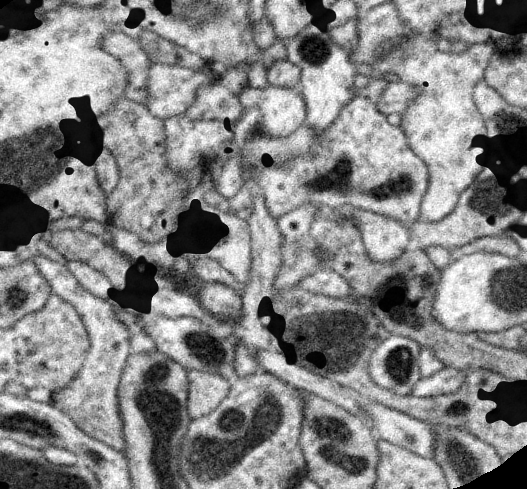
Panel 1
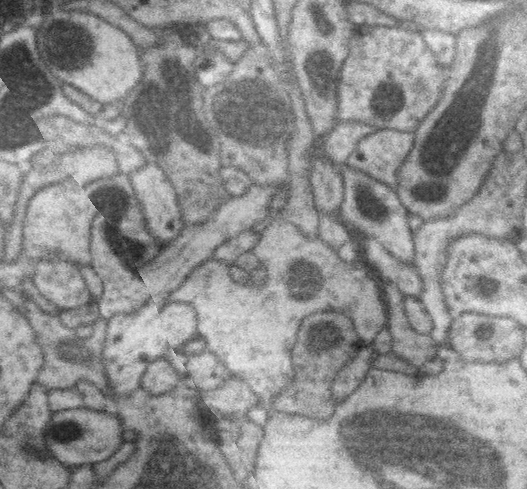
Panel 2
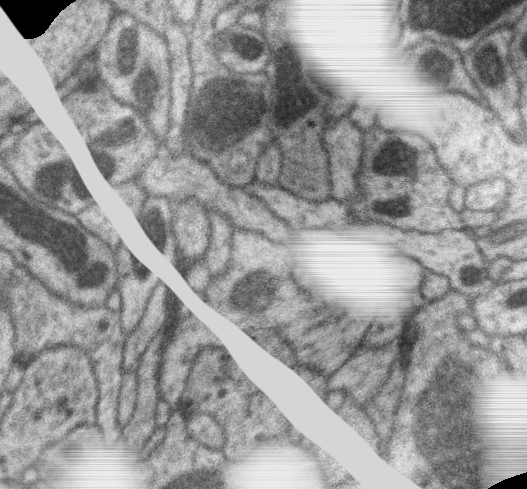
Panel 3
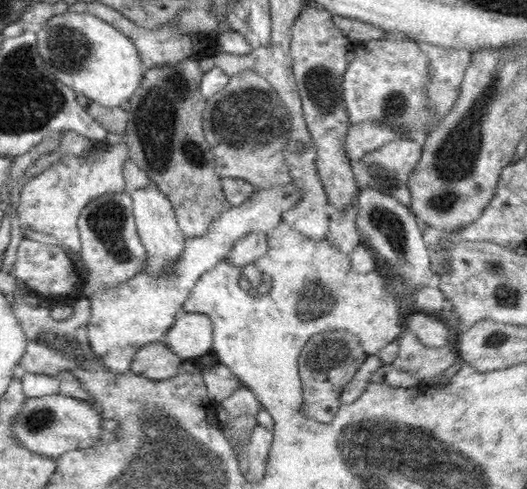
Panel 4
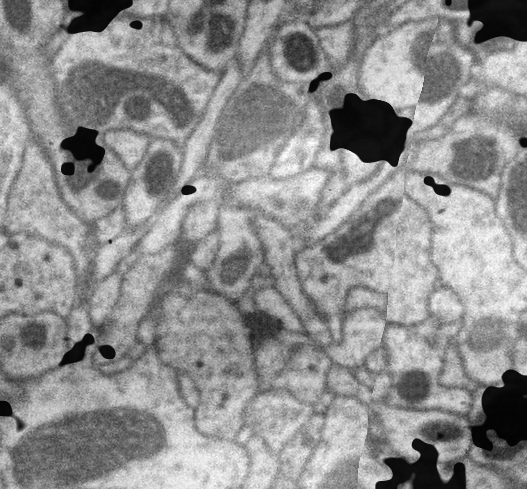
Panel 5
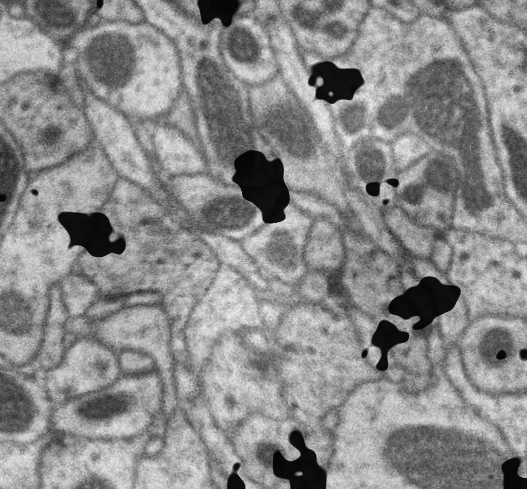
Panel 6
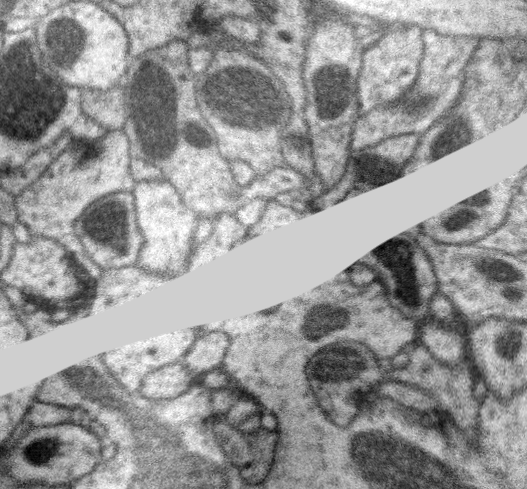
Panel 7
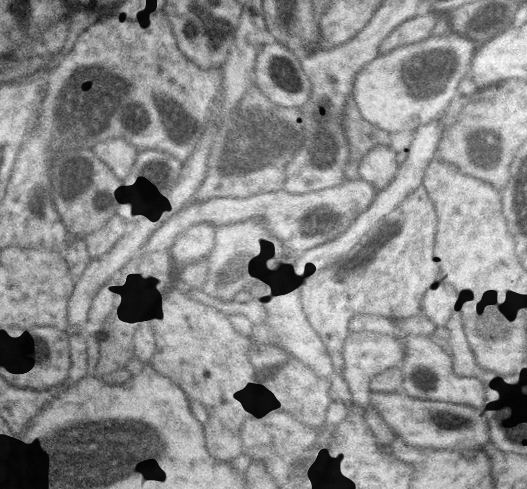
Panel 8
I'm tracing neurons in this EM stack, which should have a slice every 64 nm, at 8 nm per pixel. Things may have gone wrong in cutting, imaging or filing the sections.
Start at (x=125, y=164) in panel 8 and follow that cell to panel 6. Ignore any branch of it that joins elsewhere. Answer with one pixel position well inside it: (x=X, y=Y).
(x=408, y=149)

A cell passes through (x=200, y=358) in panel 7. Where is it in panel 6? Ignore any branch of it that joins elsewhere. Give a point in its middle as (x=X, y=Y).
(x=145, y=328)

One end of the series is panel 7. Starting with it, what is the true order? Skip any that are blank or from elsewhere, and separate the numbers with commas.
7, 4, 2, 3, 1, 5, 8, 6

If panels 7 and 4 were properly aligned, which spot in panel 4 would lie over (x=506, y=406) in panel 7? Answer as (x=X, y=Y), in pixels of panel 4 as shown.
(x=488, y=375)

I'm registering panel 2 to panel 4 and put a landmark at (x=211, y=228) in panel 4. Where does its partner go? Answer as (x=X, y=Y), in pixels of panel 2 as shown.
(x=213, y=217)

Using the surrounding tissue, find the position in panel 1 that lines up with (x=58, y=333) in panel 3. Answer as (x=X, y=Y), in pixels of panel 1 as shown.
(x=88, y=380)

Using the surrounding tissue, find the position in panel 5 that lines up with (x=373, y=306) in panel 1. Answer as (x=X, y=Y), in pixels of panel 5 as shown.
(x=318, y=117)

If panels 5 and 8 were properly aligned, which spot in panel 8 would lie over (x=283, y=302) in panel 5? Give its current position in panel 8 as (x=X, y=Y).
(x=277, y=318)

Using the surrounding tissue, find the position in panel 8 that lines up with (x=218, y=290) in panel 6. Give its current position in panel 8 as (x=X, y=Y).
(x=296, y=319)

